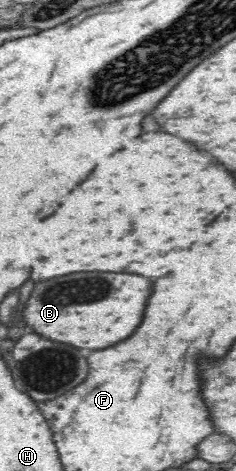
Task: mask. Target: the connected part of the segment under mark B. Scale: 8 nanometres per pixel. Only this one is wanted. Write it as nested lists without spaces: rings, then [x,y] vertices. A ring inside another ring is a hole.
[[[72,273],[40,281],[34,285],[30,299],[24,305],[24,321],[32,331],[44,339],[66,343],[78,349],[106,349],[134,333],[138,321],[142,321],[142,309],[146,307],[146,297],[150,295],[150,281],[146,277],[130,273]]]

